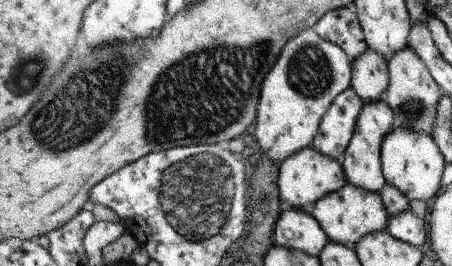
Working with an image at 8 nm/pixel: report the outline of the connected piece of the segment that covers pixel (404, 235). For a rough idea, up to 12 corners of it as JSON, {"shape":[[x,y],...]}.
{"shape":[[410,209],[393,215],[393,237],[418,248],[428,240],[425,219]]}

